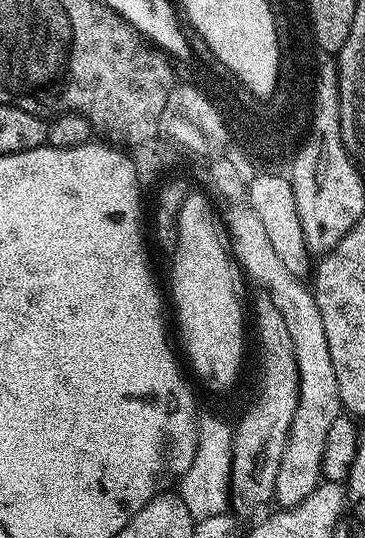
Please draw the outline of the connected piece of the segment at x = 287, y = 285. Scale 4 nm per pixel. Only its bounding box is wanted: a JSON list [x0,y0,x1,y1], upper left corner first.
[224,203,344,508]

